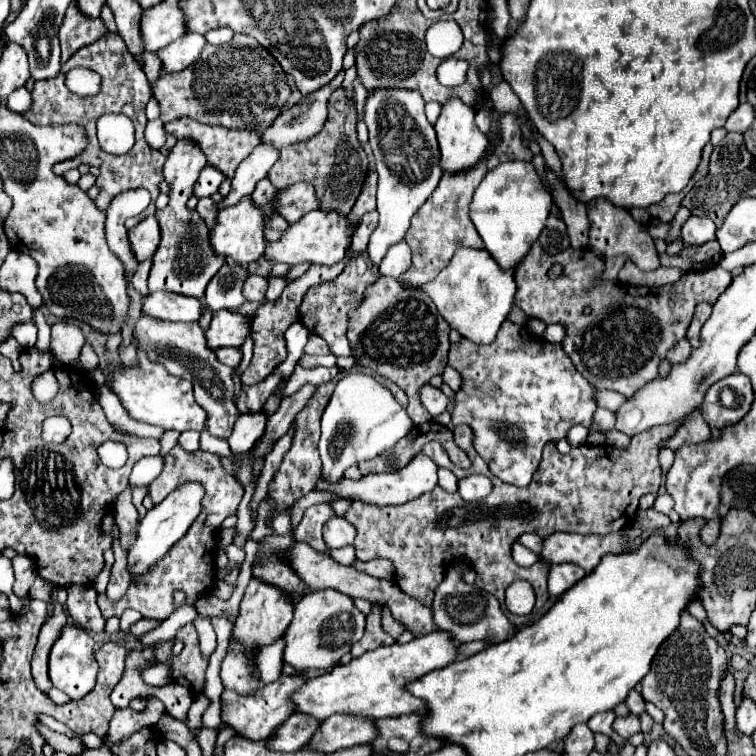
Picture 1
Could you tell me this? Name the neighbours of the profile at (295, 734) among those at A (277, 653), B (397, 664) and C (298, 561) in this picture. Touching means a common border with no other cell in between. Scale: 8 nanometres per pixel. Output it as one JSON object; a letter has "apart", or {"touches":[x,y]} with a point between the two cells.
{"A":"apart","B":{"touches":[309,716]},"C":"apart"}

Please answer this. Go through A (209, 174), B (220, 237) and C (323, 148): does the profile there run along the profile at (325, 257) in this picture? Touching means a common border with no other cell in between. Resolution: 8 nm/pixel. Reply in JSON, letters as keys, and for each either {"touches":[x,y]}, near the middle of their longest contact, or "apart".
{"A":"apart","B":{"touches":[263,247]},"C":{"touches":[333,212]}}

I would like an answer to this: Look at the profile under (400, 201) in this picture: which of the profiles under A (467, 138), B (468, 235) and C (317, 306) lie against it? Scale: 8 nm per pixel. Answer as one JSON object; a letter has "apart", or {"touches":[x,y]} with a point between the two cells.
{"A":{"touches":[439,149]},"B":{"touches":[422,204]},"C":{"touches":[371,260]}}

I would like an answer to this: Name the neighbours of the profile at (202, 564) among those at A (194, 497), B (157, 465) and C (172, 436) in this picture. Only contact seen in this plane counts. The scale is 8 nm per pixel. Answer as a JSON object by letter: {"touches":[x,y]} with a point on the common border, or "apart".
{"A":{"touches":[187,529]},"B":{"touches":[160,474]},"C":{"touches":[170,450]}}

